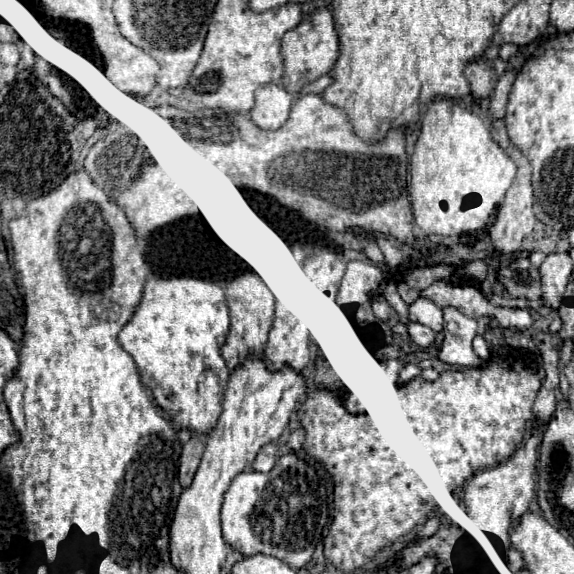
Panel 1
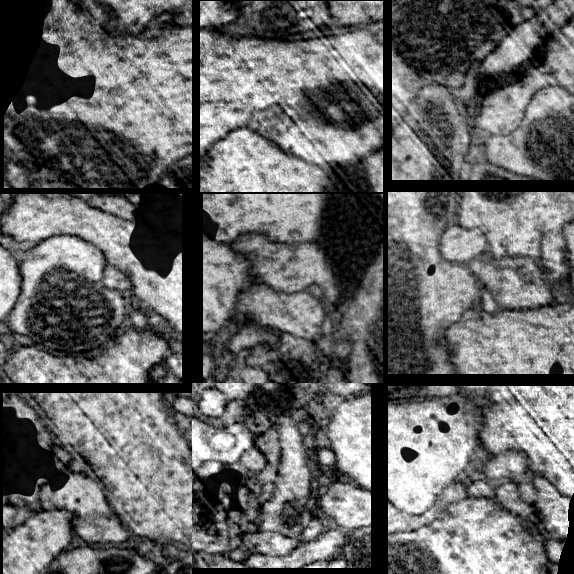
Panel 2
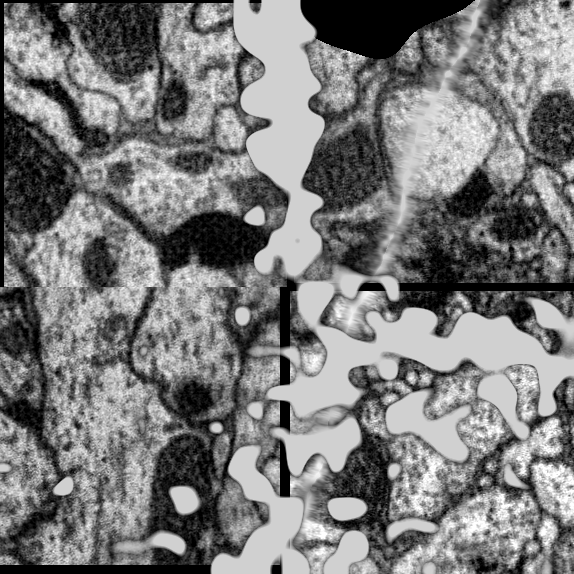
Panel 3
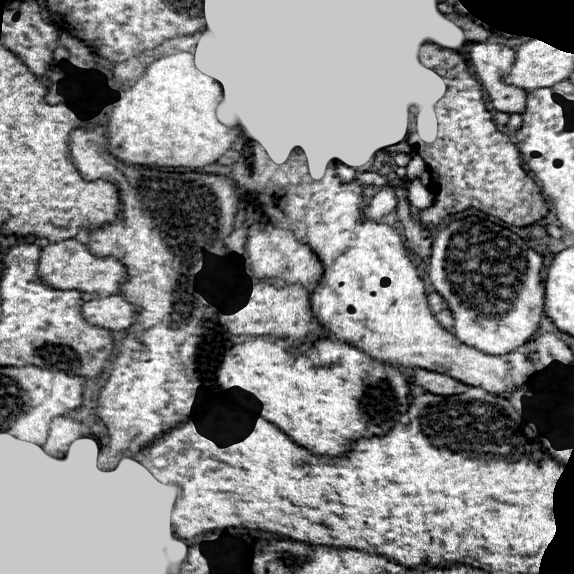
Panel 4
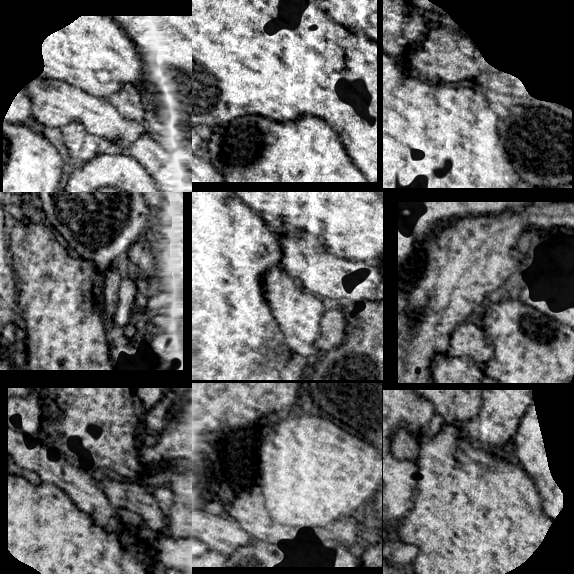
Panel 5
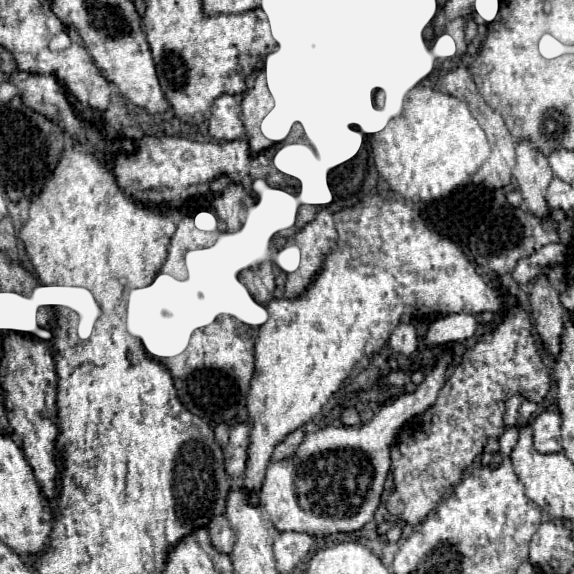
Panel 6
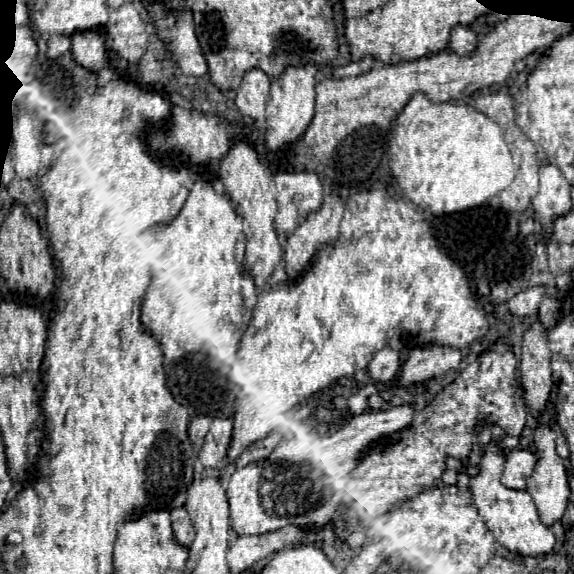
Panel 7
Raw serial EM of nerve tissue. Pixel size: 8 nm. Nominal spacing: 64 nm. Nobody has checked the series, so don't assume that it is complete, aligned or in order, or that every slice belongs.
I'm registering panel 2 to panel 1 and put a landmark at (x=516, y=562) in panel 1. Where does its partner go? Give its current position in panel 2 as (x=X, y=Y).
(x=13, y=523)

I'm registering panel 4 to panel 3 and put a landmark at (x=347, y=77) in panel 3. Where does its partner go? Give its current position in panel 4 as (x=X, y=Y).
(x=87, y=186)

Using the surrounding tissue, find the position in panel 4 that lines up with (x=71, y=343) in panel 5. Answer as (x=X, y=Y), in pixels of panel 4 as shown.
(x=447, y=130)

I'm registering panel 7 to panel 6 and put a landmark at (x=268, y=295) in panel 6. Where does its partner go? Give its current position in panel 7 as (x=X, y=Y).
(x=265, y=288)

